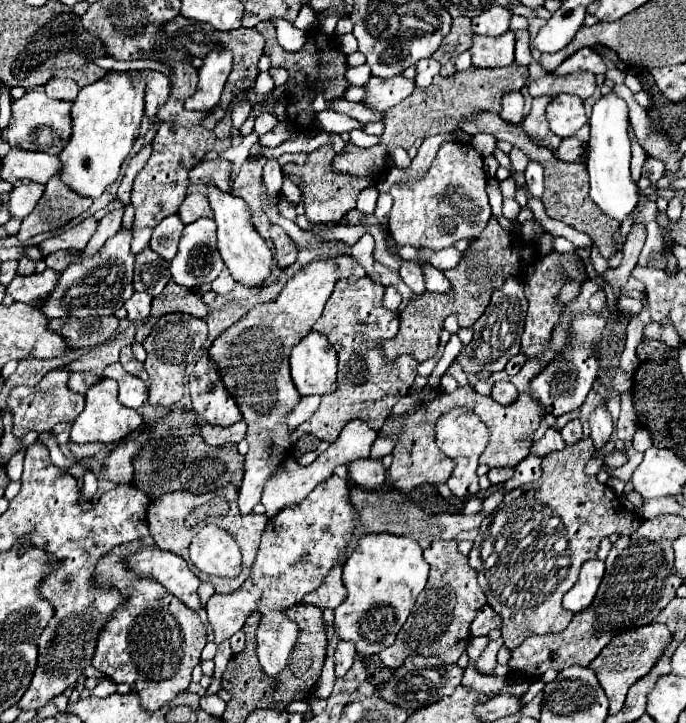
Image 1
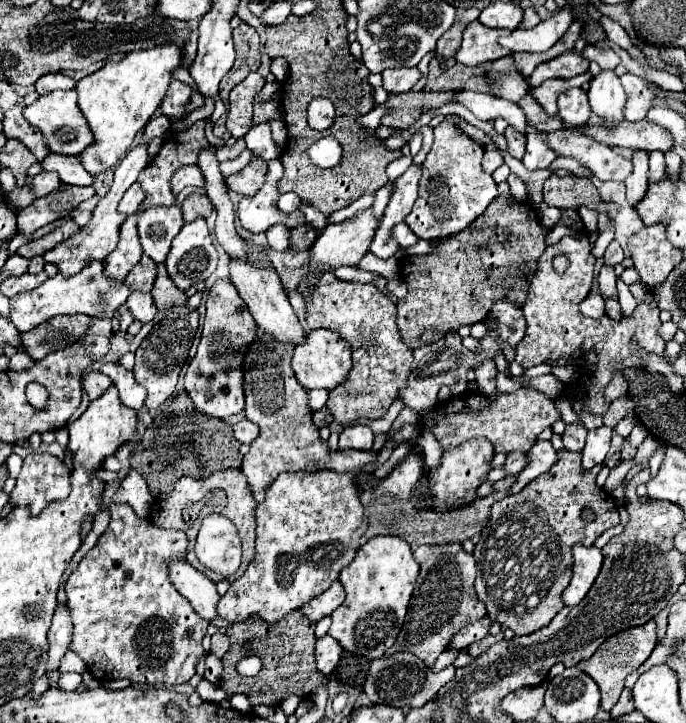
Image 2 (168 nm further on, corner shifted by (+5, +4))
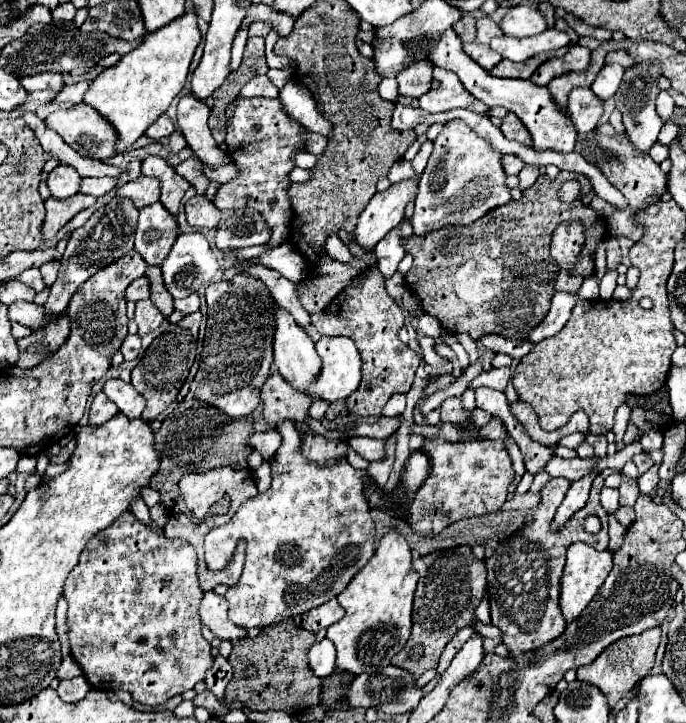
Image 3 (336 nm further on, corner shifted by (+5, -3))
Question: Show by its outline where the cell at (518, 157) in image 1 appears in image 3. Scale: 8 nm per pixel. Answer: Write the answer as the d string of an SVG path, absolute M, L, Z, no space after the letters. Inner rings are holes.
M512 112L506 114L506 118L502 120L500 130L502 130L502 134L504 134L506 138L510 138L510 140L518 140L518 142L522 142L522 144L526 144L526 146L532 144L530 132L528 132L526 126L520 122L520 118L518 118L516 114L512 114Z

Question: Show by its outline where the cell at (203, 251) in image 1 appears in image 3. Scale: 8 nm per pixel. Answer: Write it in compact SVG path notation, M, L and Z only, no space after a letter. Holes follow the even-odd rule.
M200 232L180 234L176 238L170 254L162 262L164 286L166 286L166 290L170 292L172 298L186 298L192 292L198 292L202 286L210 284L210 280L216 276L216 272L218 272L218 260L216 260L206 236L200 234Z

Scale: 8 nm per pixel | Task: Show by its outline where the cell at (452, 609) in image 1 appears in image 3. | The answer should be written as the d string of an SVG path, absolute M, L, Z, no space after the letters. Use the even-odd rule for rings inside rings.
M456 546L420 556L412 560L412 568L420 574L416 598L413 601L412 636L402 648L402 652L394 656L392 664L418 678L426 670L438 666L446 644L460 628L468 626L474 618L474 610L484 598L486 590L486 564L484 560L476 560L470 546Z

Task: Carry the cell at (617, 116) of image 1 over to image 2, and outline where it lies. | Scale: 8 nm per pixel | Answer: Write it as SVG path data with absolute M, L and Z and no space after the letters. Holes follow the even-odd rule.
M602 71L590 81L588 101L592 113L598 115L608 129L616 129L620 121L624 121L626 93L614 71Z

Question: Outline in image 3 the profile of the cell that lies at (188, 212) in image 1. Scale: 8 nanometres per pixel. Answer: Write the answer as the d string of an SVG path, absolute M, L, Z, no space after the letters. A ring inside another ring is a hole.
M194 196L186 202L186 218L188 224L196 230L202 228L216 228L220 222L220 210L206 198L206 196Z

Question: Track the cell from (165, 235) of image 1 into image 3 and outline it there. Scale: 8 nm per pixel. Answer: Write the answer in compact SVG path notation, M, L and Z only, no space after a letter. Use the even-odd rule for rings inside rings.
M160 202L140 210L136 230L136 250L148 264L162 264L178 238L176 218Z

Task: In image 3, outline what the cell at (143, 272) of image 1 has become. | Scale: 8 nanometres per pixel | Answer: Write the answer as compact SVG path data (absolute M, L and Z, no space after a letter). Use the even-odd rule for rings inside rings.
M142 276L142 278L136 278L128 288L126 288L126 300L132 300L132 302L140 302L140 300L148 300L150 298L150 286L148 286L148 280Z

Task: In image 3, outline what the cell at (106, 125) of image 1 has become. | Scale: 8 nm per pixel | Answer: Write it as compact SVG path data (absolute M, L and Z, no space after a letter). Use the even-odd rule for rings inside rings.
M194 12L182 14L178 20L166 24L162 30L144 36L144 40L132 52L122 56L118 64L102 70L96 76L94 84L84 96L84 102L102 112L102 116L106 116L114 124L120 136L120 152L132 146L146 132L146 128L162 112L168 110L174 96L180 94L186 84L188 66L200 38L202 34L198 28L198 16Z

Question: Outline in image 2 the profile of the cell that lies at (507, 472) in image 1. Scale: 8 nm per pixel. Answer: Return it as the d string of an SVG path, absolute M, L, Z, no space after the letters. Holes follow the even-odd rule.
M510 453L502 467L504 467L506 475L516 475L524 469L524 465L526 465L526 455L524 453Z

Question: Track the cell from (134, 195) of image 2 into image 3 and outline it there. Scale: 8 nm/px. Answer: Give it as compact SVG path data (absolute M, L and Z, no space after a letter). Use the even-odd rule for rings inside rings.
M138 176L136 180L124 184L118 194L128 196L136 208L144 208L148 204L154 204L160 198L160 182L154 176Z

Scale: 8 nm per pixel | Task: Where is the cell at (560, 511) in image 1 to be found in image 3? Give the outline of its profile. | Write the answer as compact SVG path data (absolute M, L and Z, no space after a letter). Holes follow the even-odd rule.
M602 474L594 478L592 492L588 498L588 504L582 508L582 512L576 512L562 528L562 532L550 532L550 524L554 518L556 508L560 506L566 490L568 480L566 478L552 478L542 488L542 500L540 506L530 512L530 520L522 532L516 532L514 536L506 538L502 546L496 548L494 556L486 558L488 568L488 590L490 590L490 612L492 612L492 624L502 630L502 642L508 648L510 656L518 656L530 650L536 650L552 640L556 640L566 630L566 620L560 612L558 598L560 598L560 576L564 568L566 550L574 542L586 542L596 550L608 548L608 512L600 504L600 490L604 486ZM588 516L598 516L602 522L602 530L598 534L588 534L584 530L584 520Z

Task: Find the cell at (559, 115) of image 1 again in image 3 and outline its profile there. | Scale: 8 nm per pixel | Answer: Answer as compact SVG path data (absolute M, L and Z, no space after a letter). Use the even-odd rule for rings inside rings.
M574 88L568 100L568 112L580 134L588 134L598 126L604 114L604 102L590 88Z

